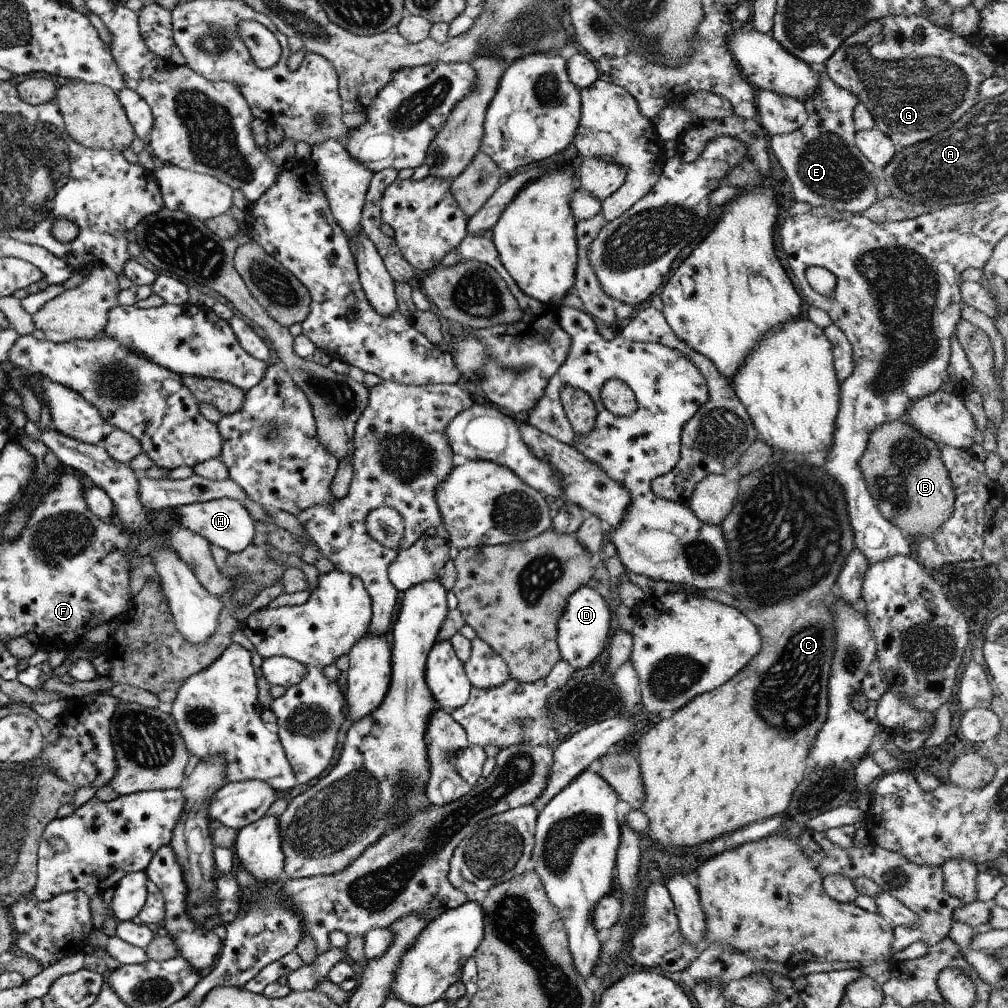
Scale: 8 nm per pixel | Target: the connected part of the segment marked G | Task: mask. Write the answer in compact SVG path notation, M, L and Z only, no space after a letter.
M887 15L880 19L869 21L863 28L854 32L849 38L846 38L840 47L834 52L834 55L825 63L826 73L829 78L842 89L852 92L864 104L870 115L874 118L876 128L888 136L896 148L907 148L914 144L929 140L949 127L954 125L966 112L979 102L978 86L988 78L995 75L995 62L990 60L987 55L979 49L978 45L972 46L969 39L954 34L952 30L937 28L928 18L922 15Z

